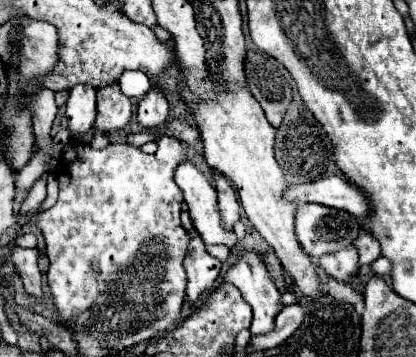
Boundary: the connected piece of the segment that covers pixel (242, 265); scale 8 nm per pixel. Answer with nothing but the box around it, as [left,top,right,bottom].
[224,251,284,335]

